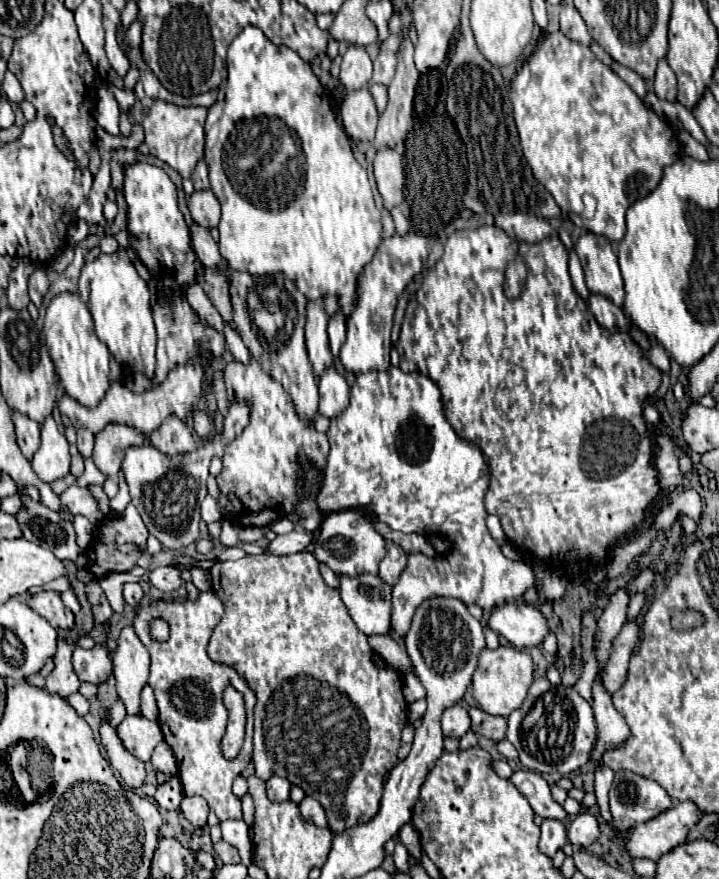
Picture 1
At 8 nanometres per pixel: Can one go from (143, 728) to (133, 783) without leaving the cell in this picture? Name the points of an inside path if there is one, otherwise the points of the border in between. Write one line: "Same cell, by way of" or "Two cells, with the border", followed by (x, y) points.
Two cells, with the border (116, 728), (118, 738), (121, 739), (124, 748), (127, 749), (129, 753), (132, 753), (137, 759), (139, 759), (139, 761), (142, 761), (145, 764)

